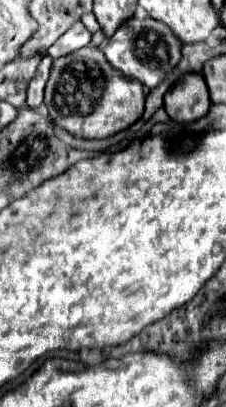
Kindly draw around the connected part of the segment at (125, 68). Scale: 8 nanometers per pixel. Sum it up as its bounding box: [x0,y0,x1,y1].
[105,18,181,90]

